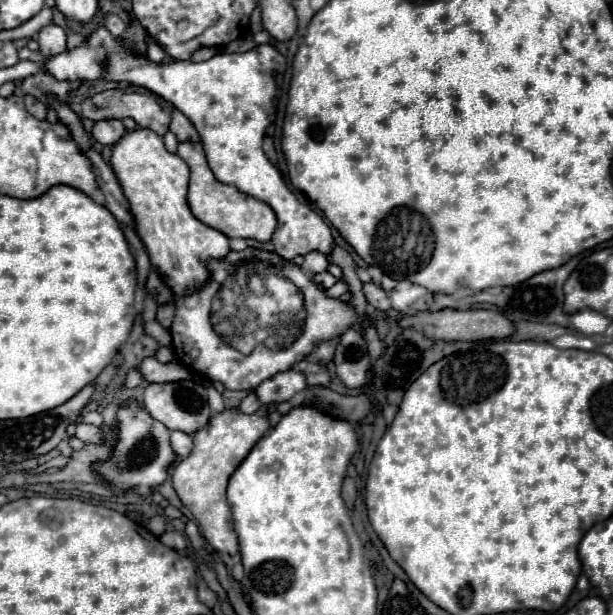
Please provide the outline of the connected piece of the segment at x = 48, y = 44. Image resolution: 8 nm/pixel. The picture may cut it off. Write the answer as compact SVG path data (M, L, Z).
M55 23L45 25L39 31L37 41L39 41L39 51L45 57L55 57L55 55L65 51L65 31L59 25L55 25Z

